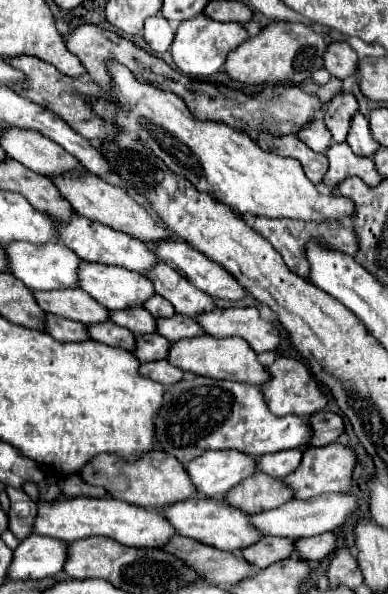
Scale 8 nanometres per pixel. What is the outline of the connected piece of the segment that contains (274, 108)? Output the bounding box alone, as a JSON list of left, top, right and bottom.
[64,25,322,141]

